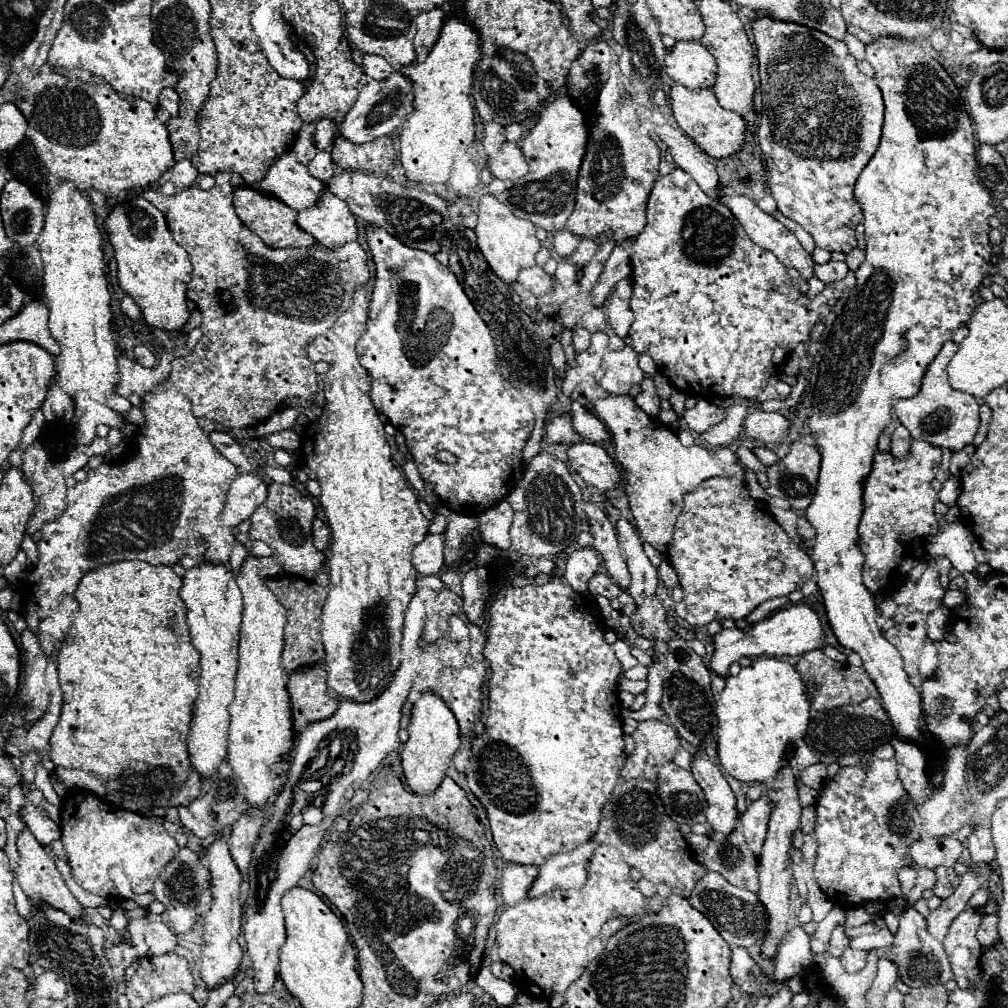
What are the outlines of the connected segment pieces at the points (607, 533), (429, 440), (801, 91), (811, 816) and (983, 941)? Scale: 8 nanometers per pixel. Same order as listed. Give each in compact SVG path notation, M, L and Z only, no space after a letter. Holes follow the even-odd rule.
M587 504L585 514L589 518L589 532L593 534L593 548L597 554L603 558L605 568L609 576L623 588L627 590L629 586L629 572L625 566L625 558L619 550L619 540L617 540L617 530L607 518L607 514L597 506L597 504Z
M369 226L365 234L367 234L367 248L369 248L369 254L373 256L373 264L375 264L375 288L373 288L373 296L371 296L371 302L369 302L367 328L365 328L365 334L361 336L361 340L357 342L357 356L359 356L359 364L371 376L371 400L373 400L373 406L377 408L379 414L387 416L387 420L393 426L397 426L399 432L405 436L407 448L409 448L412 459L417 464L417 468L419 468L419 474L425 480L425 484L431 488L435 498L439 498L443 506L451 508L457 514L467 514L467 516L475 516L477 518L487 508L491 508L495 502L503 500L519 484L521 474L523 474L523 466L525 466L521 450L523 450L525 442L531 436L531 430L533 430L533 424L535 424L535 414L529 408L529 404L521 398L521 392L501 376L499 362L497 362L497 344L495 344L487 324L481 320L479 312L473 308L473 304L465 296L465 292L459 286L459 282L453 276L453 272L449 272L447 266L439 264L433 258L433 254L409 248L409 246L401 244L399 240L395 240L389 232L381 230L381 228ZM437 450L447 450L447 452L455 454L457 462L453 466L437 462L437 458L435 458Z
M769 16L753 20L753 38L757 44L757 60L759 60L759 90L761 90L761 100L765 102L763 110L761 110L763 120L761 120L757 136L759 136L759 148L765 154L765 164L769 166L767 168L769 170L769 190L777 202L777 210L781 214L785 214L787 218L791 218L793 222L797 222L801 228L805 228L813 236L813 240L819 248L825 248L829 252L839 250L839 252L847 254L855 248L855 228L863 220L859 204L853 202L853 186L855 186L859 172L865 168L865 164L871 160L873 152L877 150L879 134L881 134L881 122L883 122L883 98L881 98L881 92L875 84L875 78L867 78L865 74L861 74L857 70L857 62L849 56L845 42L835 40L823 32L817 32L817 30L807 28L803 24L797 24L797 22L775 20Z
M805 806L805 808L803 808L803 816L801 816L801 830L803 830L805 834L813 832L815 818L817 818L817 810L815 810L815 806Z
M985 914L981 918L979 930L977 930L977 940L983 948L989 948L997 942L997 916L995 914Z

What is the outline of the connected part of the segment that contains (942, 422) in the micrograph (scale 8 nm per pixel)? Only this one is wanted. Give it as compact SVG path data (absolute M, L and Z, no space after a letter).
M945 342L941 352L927 366L917 396L897 400L893 406L895 416L911 432L911 436L915 440L925 440L933 446L949 448L949 450L961 450L967 444L971 444L977 434L977 428L979 428L977 400L969 394L959 394L957 390L953 390L947 382L947 376L945 376L945 368L947 368L951 356L957 352L957 348L959 346L953 342Z

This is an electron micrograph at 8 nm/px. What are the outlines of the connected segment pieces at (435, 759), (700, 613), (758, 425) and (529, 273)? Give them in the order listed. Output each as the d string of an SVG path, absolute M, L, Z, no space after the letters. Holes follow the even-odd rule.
M437 692L419 694L419 698L413 704L413 712L409 712L409 716L411 716L407 726L409 740L403 744L401 750L403 768L413 792L427 794L437 788L445 770L449 768L451 756L459 748L459 726L451 708L445 704L441 696L437 696Z
M715 476L703 480L697 490L685 496L683 510L675 524L675 534L669 542L669 560L679 574L679 584L685 588L683 602L687 606L687 622L695 626L707 626L711 620L723 618L745 618L761 602L775 596L789 596L793 590L801 588L807 578L811 580L815 576L809 554L781 530L775 518L771 518L769 506L753 500L733 476ZM771 558L783 562L783 572L777 576L771 576L767 570L767 562Z
M753 410L745 420L747 434L762 444L781 442L789 432L789 421L777 412Z
M539 266L523 268L523 270L519 272L517 282L519 282L525 290L533 292L535 296L543 296L543 294L547 294L549 288L551 288L551 278L549 278L549 276L543 272L543 268L539 268Z

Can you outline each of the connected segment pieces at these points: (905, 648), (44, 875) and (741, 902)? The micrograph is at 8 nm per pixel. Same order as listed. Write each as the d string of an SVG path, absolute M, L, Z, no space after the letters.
M911 612L903 618L903 622L895 624L885 632L885 638L899 650L905 660L905 670L909 676L917 674L917 658L925 644L927 632L927 616L921 612Z
M25 830L25 832L19 834L19 838L17 838L17 848L19 848L17 882L19 882L19 886L23 888L23 892L25 892L31 900L37 900L37 902L45 900L45 904L67 912L71 918L81 918L83 906L75 900L75 896L73 896L73 894L69 892L69 888L65 886L63 876L61 876L61 872L57 870L53 856L37 842L37 838L35 838L29 830Z
M705 872L705 876L701 876L701 880L697 880L697 884L693 886L693 892L689 894L689 904L711 920L711 924L717 928L717 932L729 946L739 946L747 950L749 946L763 942L767 928L767 914L757 894L743 888L735 888L721 874Z

